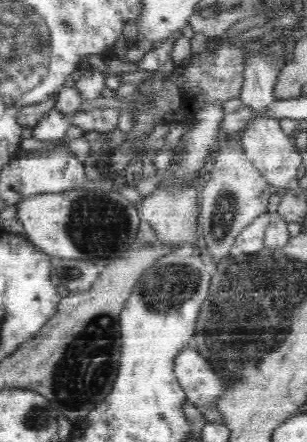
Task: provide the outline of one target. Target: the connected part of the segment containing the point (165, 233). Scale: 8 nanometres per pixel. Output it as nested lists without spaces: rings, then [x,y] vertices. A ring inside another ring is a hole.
[[[167,181],[161,182],[155,191],[142,198],[139,209],[142,220],[146,220],[157,234],[156,239],[163,245],[172,247],[188,247],[196,242],[198,208],[197,190],[194,186],[175,188]]]

